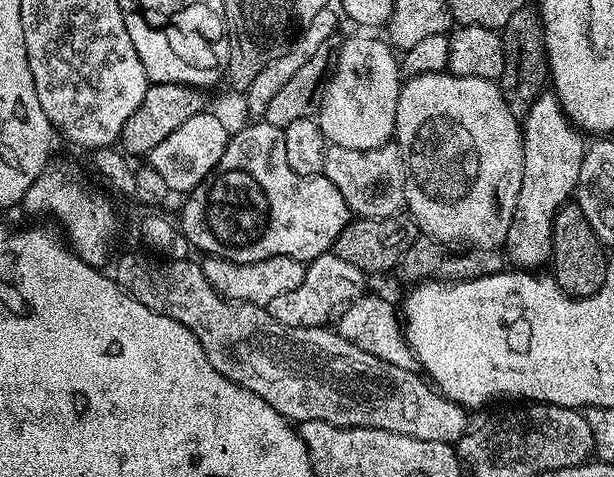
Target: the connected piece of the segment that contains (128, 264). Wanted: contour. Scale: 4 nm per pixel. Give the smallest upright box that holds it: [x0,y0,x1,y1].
[115,252,466,444]

